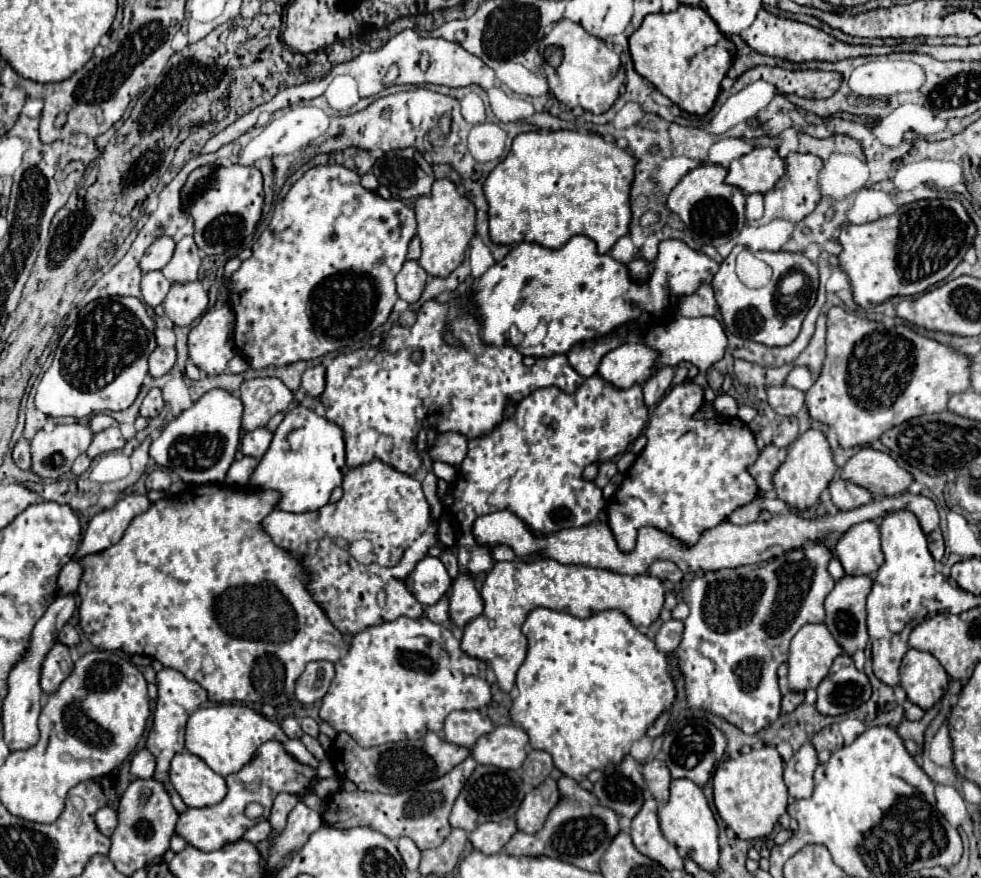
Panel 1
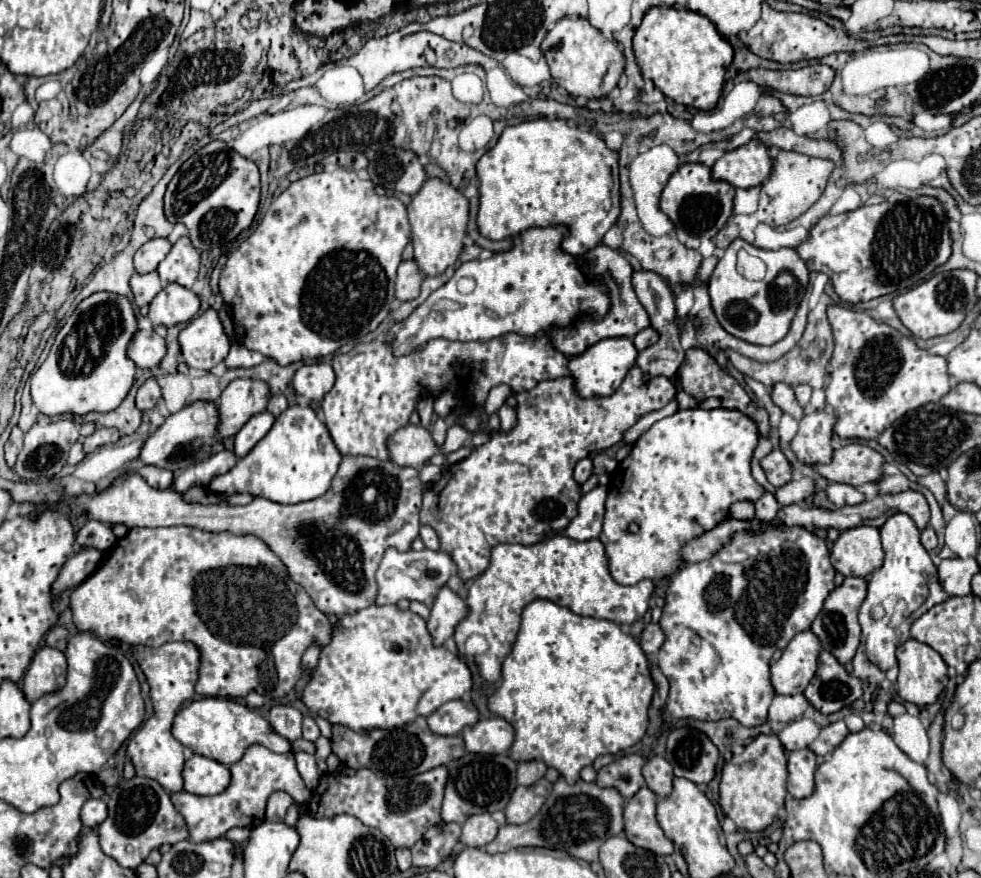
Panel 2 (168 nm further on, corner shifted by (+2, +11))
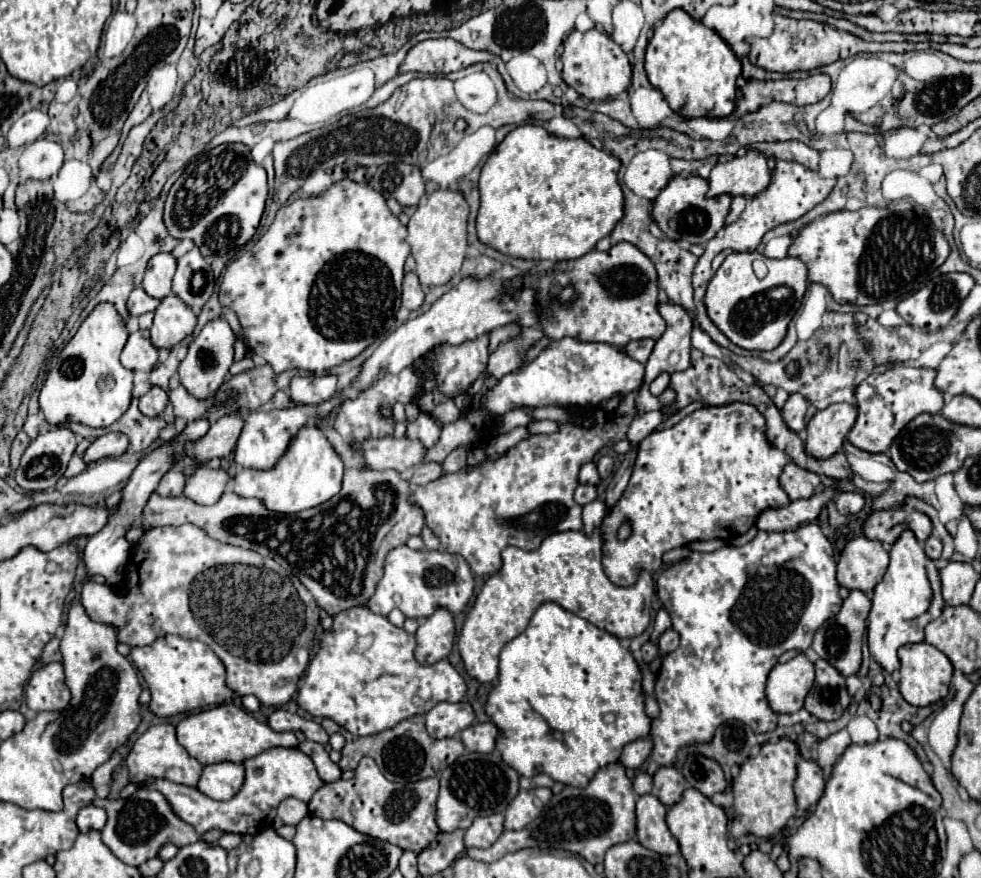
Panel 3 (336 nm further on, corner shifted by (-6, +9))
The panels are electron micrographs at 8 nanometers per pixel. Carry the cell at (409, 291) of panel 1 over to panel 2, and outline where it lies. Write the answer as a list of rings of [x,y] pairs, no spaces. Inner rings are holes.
[[[402,261],[398,267],[398,279],[396,279],[396,297],[400,301],[410,301],[420,295],[420,269],[414,261]]]

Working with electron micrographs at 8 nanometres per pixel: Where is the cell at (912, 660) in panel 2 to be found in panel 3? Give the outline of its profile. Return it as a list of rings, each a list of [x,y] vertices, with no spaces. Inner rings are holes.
[[[912,643],[912,645],[904,645],[898,649],[898,657],[900,657],[900,693],[902,697],[914,705],[914,707],[926,707],[932,705],[940,699],[944,699],[950,691],[950,679],[952,679],[952,663],[950,659],[938,651],[934,645],[928,643]]]

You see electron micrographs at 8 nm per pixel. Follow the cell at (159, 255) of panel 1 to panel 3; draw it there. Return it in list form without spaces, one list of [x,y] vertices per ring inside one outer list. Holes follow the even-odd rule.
[[[172,253],[154,255],[144,273],[144,281],[142,281],[144,291],[150,297],[164,299],[166,295],[170,295],[174,271],[176,271],[176,259],[172,257]]]

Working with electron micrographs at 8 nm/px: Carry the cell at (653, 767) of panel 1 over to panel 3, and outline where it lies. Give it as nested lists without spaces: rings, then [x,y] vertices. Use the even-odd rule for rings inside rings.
[[[660,767],[654,773],[654,795],[660,799],[662,805],[672,807],[680,801],[686,789],[686,781],[676,767]]]

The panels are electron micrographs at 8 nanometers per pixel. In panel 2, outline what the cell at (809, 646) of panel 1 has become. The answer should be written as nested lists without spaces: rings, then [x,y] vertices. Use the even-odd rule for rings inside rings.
[[[810,629],[794,635],[782,657],[770,665],[774,691],[780,695],[802,693],[816,675],[820,649],[820,639]]]

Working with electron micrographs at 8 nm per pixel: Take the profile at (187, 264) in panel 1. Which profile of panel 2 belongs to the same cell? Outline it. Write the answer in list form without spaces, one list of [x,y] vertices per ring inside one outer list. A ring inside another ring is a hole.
[[[184,235],[174,243],[172,251],[158,265],[158,273],[166,283],[192,287],[198,277],[198,267],[200,267],[200,251],[196,251],[196,247],[192,247],[190,239]]]

